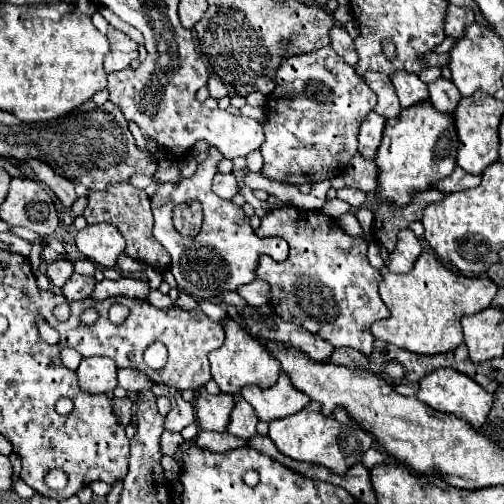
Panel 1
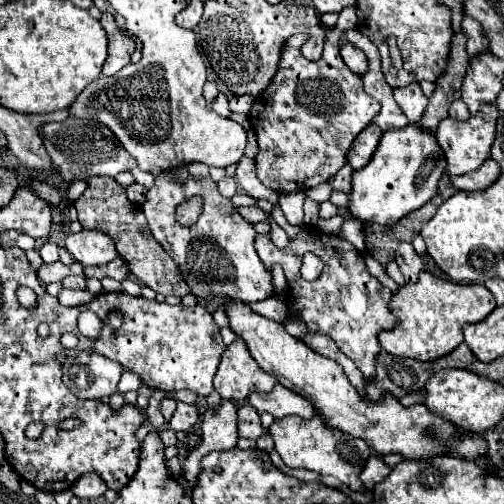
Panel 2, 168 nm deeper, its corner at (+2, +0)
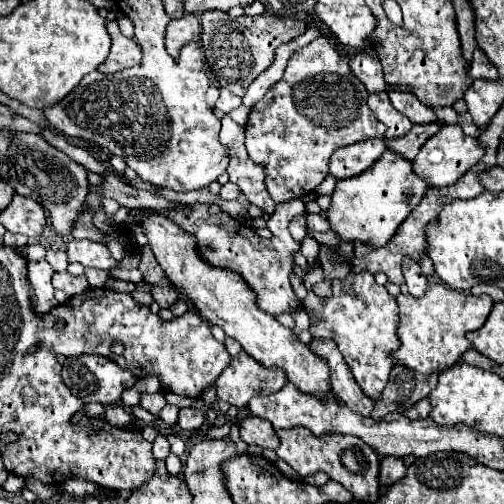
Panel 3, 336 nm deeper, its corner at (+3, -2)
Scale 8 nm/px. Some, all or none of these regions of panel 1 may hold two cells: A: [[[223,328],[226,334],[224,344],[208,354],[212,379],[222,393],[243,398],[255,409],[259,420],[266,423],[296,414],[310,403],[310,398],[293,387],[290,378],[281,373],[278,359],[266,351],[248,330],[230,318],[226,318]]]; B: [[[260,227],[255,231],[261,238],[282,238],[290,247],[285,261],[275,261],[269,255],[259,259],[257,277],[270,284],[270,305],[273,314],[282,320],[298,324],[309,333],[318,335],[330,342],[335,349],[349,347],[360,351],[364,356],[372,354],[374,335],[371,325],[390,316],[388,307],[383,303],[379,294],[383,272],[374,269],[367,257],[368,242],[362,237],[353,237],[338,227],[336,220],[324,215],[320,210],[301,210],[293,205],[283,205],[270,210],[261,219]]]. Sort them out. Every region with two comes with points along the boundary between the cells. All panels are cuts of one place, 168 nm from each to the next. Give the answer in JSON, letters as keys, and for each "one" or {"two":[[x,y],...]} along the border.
{"A":{"two":[[280,371],[277,379],[271,386],[263,388],[247,385],[239,391],[239,396]]},"B":"one"}

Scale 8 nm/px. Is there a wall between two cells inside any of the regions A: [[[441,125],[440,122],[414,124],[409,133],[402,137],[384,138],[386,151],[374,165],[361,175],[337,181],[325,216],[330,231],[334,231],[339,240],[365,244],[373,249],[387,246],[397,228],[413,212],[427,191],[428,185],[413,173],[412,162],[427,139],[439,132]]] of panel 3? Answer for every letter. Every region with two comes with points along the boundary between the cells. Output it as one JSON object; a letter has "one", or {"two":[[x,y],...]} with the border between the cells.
{"A":{"two":[[386,149],[388,148],[411,162]]}}

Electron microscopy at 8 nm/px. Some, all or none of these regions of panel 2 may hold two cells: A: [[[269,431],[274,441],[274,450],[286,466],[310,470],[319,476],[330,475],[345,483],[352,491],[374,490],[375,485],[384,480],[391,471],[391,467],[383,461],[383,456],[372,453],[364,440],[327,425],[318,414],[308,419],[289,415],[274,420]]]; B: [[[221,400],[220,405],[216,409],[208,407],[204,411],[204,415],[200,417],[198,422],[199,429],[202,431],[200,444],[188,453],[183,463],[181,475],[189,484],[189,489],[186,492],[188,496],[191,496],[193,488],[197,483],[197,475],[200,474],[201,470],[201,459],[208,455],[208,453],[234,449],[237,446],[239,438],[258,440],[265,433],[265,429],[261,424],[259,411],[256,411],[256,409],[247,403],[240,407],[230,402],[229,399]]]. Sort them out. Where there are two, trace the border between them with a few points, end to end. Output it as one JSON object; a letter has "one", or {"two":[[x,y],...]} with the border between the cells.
{"A":{"two":[[371,452],[358,475],[365,490]]},"B":{"two":[[237,406],[236,429],[239,437]]}}

